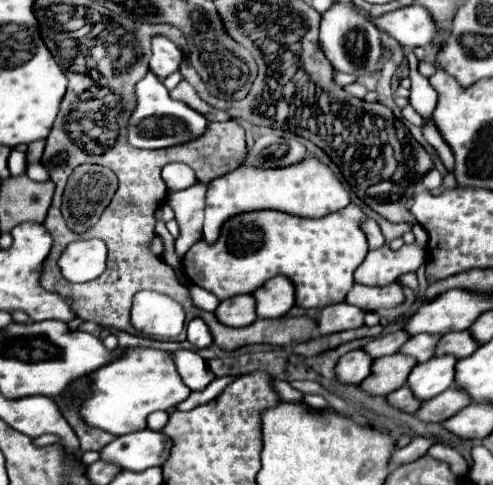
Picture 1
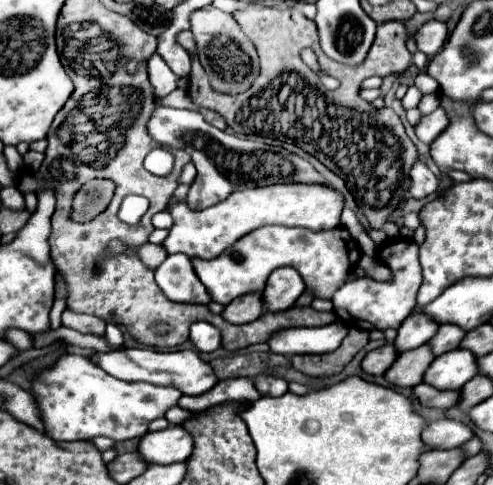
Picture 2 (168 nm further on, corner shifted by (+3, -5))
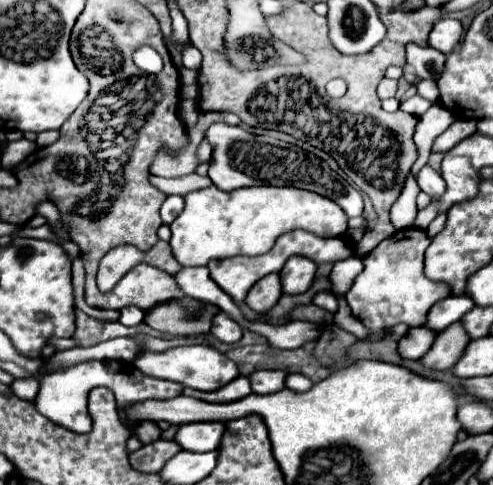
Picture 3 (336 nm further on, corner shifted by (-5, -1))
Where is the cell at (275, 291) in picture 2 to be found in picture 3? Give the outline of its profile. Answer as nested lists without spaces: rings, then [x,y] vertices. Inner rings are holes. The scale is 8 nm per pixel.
[[[294,255],[286,261],[282,269],[282,291],[290,295],[298,295],[308,291],[316,275],[316,263],[302,255]]]

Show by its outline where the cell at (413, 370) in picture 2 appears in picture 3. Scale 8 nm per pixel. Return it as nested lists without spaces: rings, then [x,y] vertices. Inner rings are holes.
[[[456,321],[444,331],[440,331],[440,339],[436,339],[432,351],[428,351],[422,363],[430,369],[452,369],[458,363],[458,359],[464,355],[470,341],[472,339],[462,327],[462,321]]]

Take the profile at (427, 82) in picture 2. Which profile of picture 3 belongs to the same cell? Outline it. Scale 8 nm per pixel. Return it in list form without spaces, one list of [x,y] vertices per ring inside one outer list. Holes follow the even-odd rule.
[[[418,81],[416,83],[416,91],[418,91],[418,95],[422,95],[424,99],[428,99],[430,103],[438,103],[438,99],[440,99],[440,93],[438,93],[438,85],[436,85],[436,81]]]

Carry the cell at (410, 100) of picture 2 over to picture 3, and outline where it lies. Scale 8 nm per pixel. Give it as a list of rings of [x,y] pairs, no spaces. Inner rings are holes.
[[[414,95],[412,99],[400,103],[400,109],[406,111],[406,113],[410,113],[410,115],[414,115],[414,117],[420,117],[422,113],[426,113],[430,109],[430,103],[424,101],[424,99],[420,99],[418,95]]]

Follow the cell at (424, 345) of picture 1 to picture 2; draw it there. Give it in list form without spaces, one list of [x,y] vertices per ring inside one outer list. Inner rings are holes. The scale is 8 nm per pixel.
[[[442,325],[438,329],[438,333],[428,341],[428,345],[430,345],[432,353],[438,357],[438,355],[442,355],[446,351],[456,349],[462,337],[464,337],[464,331],[460,331],[460,327],[456,327],[456,325]]]

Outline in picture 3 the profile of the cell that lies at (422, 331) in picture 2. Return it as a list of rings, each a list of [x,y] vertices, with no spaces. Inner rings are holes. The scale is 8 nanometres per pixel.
[[[450,295],[448,299],[436,303],[432,311],[428,313],[428,327],[436,327],[436,331],[444,331],[454,321],[460,321],[464,313],[468,313],[474,307],[474,301],[470,295]]]

